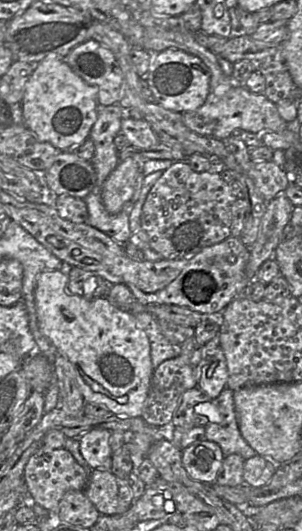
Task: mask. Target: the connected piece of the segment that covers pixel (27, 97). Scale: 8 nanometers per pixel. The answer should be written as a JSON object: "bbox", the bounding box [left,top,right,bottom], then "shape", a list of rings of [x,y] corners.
{"bbox":[21,58,97,151],"shape":[[[44,58],[37,63],[28,79],[21,102],[23,122],[42,142],[53,145],[59,151],[72,151],[89,138],[90,131],[97,119],[97,88],[86,83],[73,72],[67,63],[60,59]]]}

